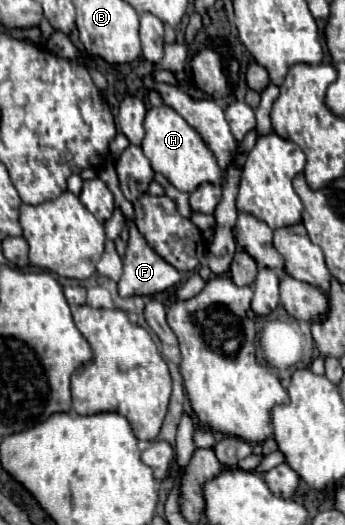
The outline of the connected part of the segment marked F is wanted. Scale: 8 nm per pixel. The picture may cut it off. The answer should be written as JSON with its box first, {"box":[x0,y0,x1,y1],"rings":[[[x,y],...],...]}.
{"box":[118,222,180,296],"rings":[[[130,222],[128,228],[130,240],[124,254],[124,274],[118,280],[120,296],[150,296],[180,282],[180,272],[148,246],[138,228]]]}

